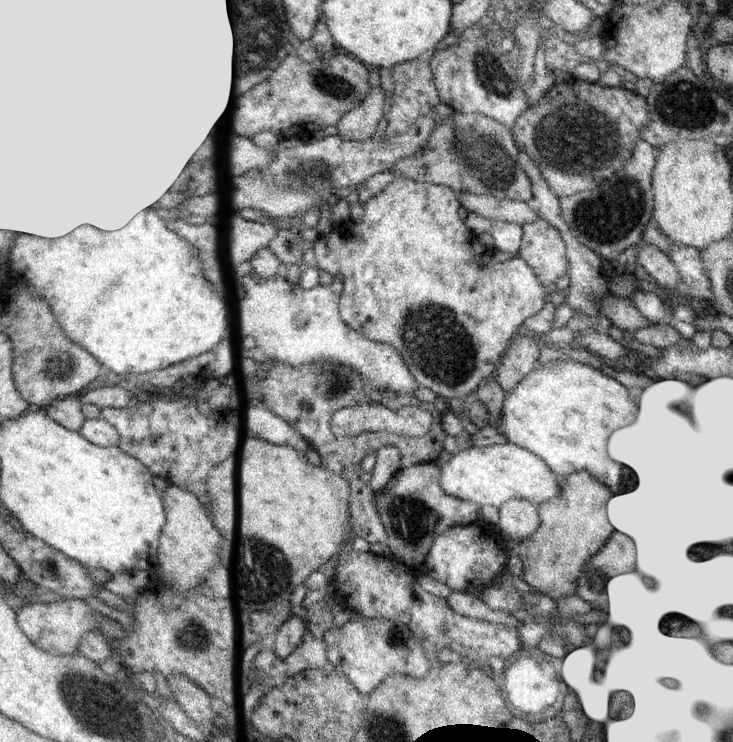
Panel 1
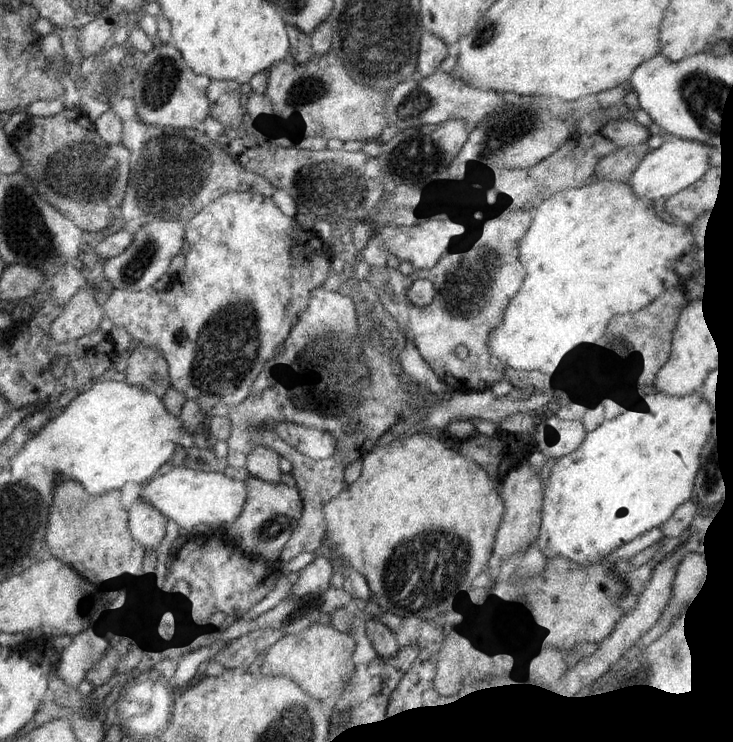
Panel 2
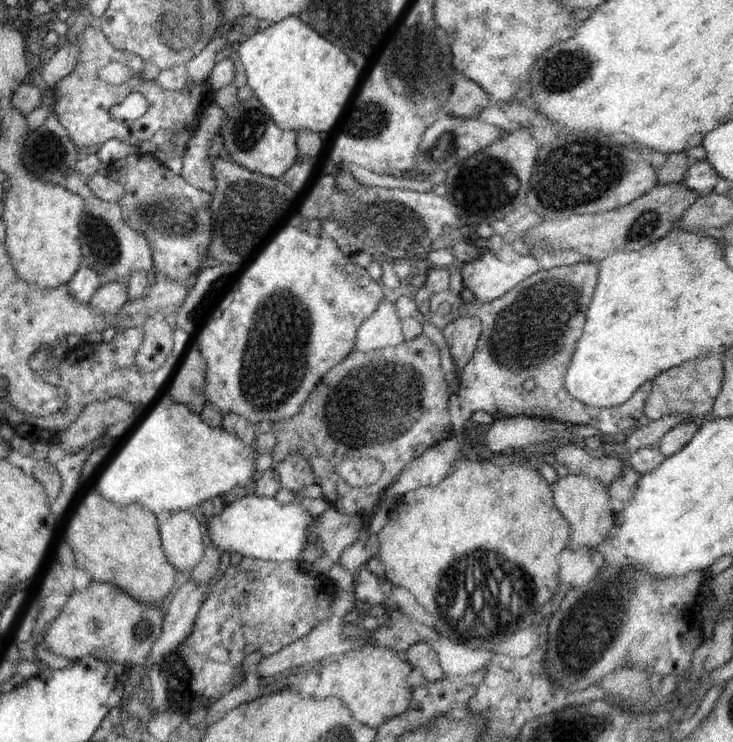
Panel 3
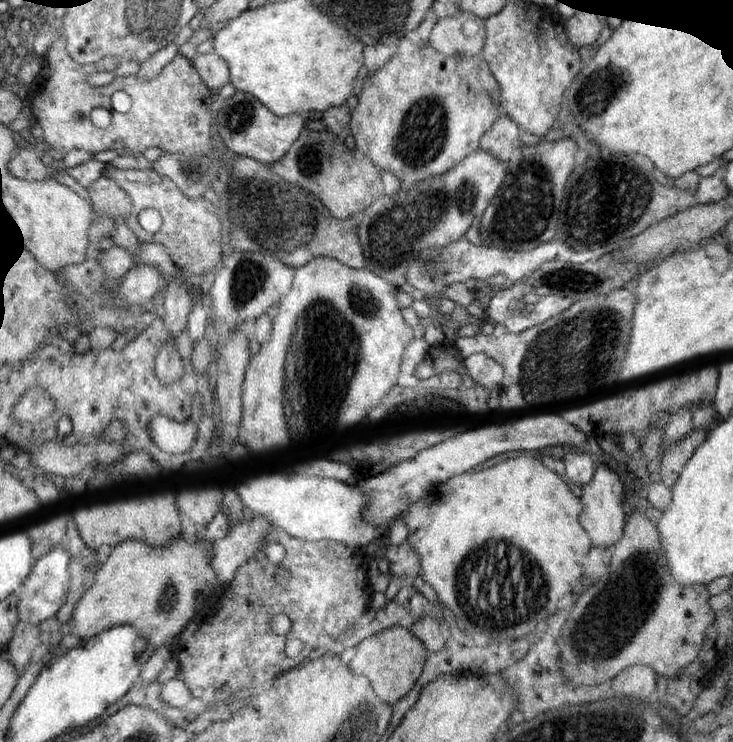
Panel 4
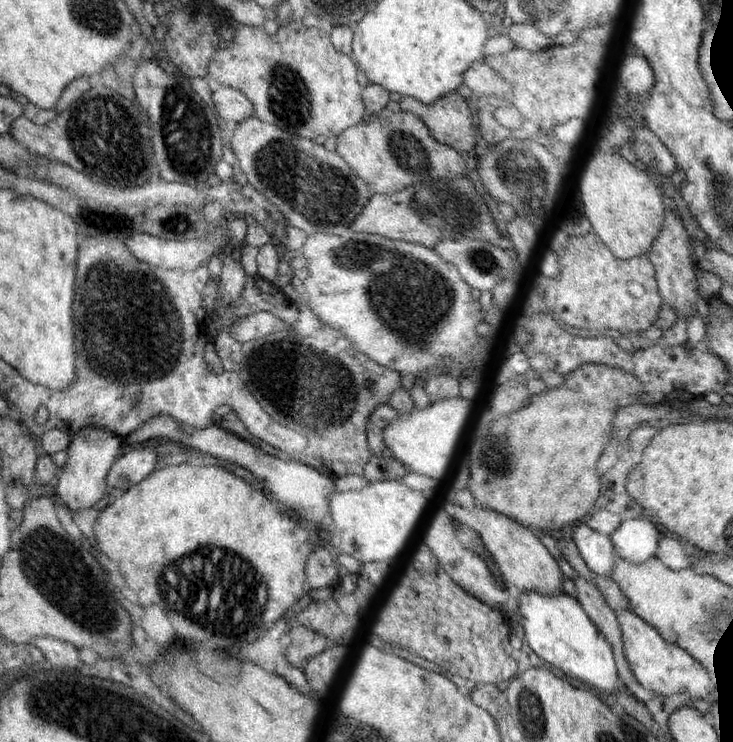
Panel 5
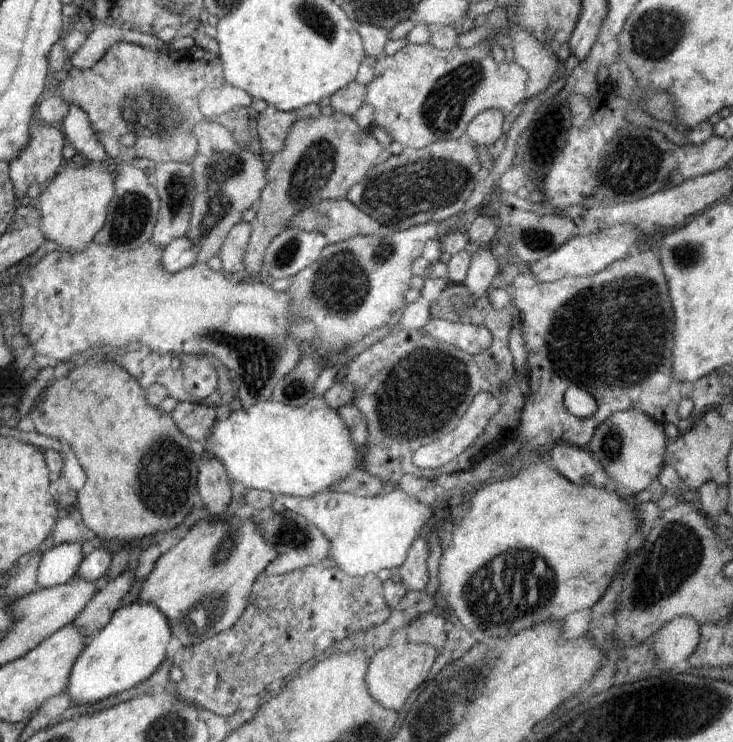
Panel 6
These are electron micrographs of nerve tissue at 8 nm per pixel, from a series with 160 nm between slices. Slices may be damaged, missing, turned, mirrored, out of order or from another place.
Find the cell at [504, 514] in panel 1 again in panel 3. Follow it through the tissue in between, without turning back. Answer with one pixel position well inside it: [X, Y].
[182, 534]

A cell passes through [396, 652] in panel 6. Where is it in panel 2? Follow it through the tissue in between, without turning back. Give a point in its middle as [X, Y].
[320, 659]

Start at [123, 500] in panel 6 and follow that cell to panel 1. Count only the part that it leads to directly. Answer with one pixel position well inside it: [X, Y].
[576, 522]

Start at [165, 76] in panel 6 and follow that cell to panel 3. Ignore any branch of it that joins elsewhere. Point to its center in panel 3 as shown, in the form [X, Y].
[82, 102]

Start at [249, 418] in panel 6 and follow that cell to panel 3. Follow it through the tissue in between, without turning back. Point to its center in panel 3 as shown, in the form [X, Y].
[169, 459]

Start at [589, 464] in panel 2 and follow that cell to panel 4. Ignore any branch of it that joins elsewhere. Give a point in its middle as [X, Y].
[729, 498]

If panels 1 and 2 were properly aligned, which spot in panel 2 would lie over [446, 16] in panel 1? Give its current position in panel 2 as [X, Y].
[180, 38]

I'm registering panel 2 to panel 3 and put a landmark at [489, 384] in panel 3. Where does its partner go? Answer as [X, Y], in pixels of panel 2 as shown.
[449, 350]

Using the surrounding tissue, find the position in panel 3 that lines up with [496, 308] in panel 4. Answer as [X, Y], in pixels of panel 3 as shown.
[485, 261]

